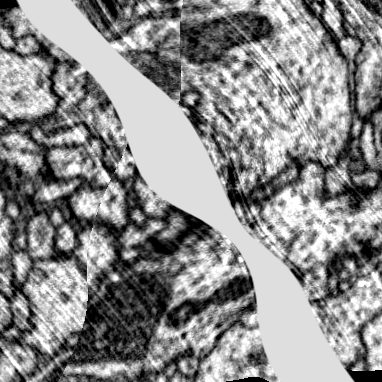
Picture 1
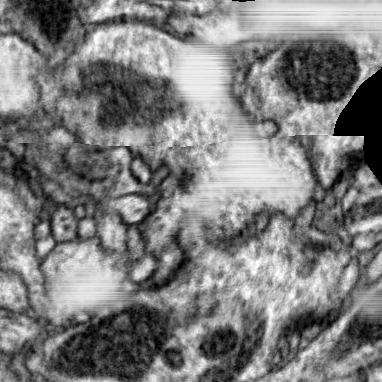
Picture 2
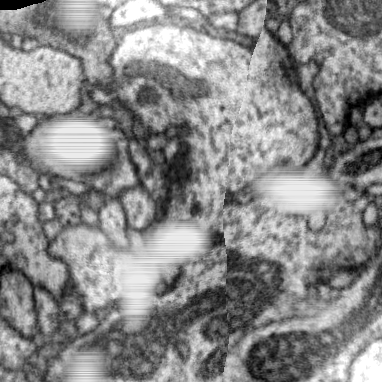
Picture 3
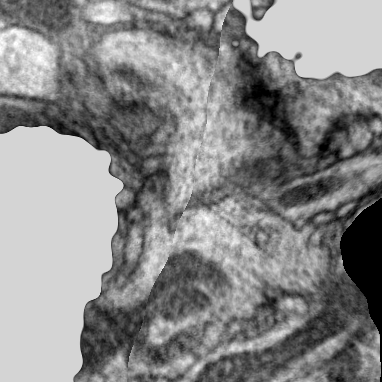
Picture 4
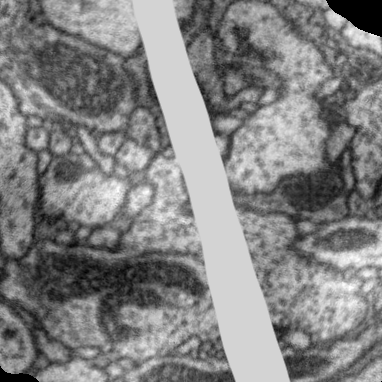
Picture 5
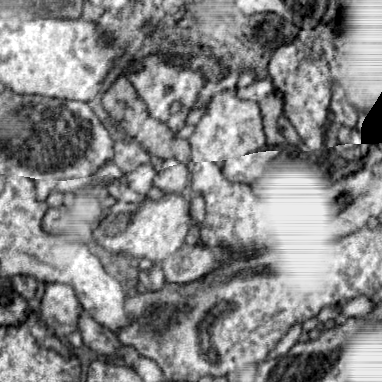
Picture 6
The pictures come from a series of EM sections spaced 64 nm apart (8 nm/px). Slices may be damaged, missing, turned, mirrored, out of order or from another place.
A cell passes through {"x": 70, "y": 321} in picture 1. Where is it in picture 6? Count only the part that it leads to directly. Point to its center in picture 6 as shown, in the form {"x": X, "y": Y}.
{"x": 157, "y": 228}

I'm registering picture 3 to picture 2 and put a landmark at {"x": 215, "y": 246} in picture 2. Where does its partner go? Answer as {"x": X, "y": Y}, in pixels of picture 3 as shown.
{"x": 204, "y": 258}

